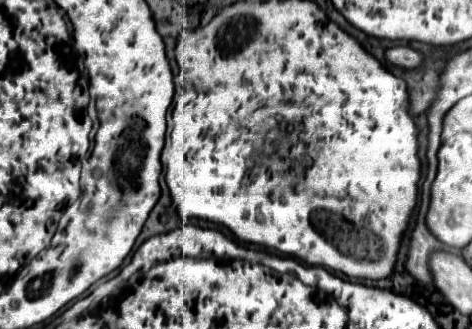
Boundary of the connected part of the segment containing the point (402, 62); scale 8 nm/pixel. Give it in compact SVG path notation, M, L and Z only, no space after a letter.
M393 46L385 50L385 60L399 68L415 68L421 64L421 54L409 46Z

